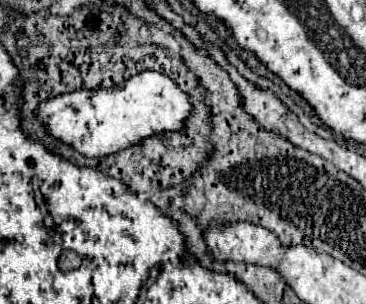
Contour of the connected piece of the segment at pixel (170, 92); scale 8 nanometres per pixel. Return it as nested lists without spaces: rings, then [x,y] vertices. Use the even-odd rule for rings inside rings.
[[[143,71],[119,85],[119,89],[79,89],[45,99],[37,107],[37,119],[43,123],[45,131],[85,157],[107,157],[141,143],[153,133],[179,131],[189,113],[189,97],[167,75],[157,71]]]

